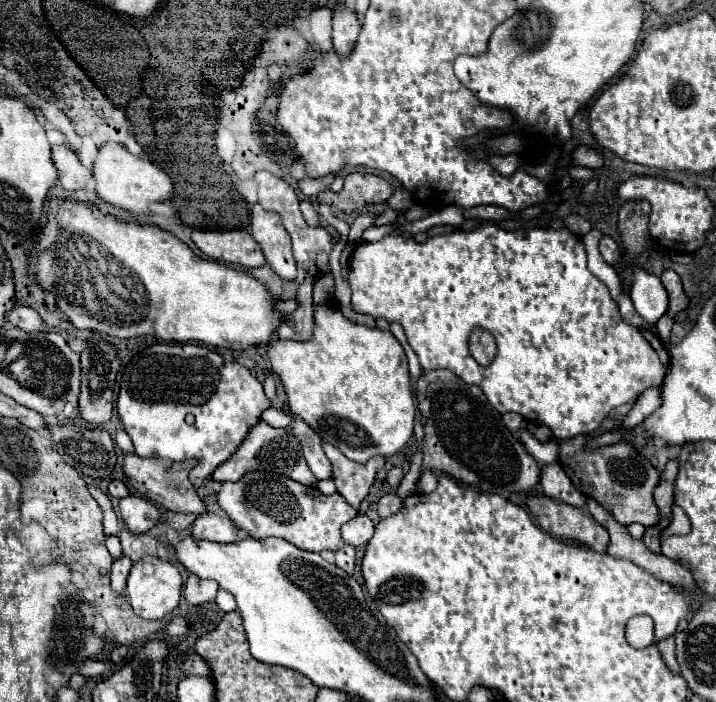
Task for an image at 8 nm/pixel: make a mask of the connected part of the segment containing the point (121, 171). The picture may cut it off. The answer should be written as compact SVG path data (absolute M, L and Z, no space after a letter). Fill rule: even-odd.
M105 142L99 148L95 156L95 164L93 164L93 176L95 176L95 190L103 202L129 210L133 214L147 214L149 204L163 202L173 192L173 184L161 168L151 164L149 160L137 158L135 154L127 152L127 148L117 142Z

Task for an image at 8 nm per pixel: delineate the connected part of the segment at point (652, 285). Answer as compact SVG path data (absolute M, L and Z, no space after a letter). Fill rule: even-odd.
M645 270L633 272L631 292L629 292L637 314L649 324L657 324L657 320L668 310L668 294L658 276Z

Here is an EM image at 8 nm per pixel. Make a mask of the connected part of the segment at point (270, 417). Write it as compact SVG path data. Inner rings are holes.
M267 408L261 418L273 428L287 428L291 424L291 418L283 408Z

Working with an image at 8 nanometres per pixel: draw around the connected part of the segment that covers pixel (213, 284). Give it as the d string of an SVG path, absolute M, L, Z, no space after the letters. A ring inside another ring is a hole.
M47 200L45 224L39 230L39 240L29 250L33 264L29 276L57 298L59 310L79 330L93 330L115 338L147 336L147 320L153 336L165 342L203 342L215 348L245 350L247 346L269 344L281 314L273 308L275 298L253 276L227 268L223 264L201 260L171 232L155 224L137 224L117 220L113 214L95 216L89 206L73 200Z

